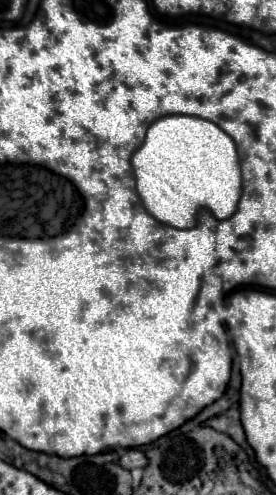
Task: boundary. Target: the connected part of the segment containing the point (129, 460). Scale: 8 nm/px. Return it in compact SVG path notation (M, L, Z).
M130 448L130 450L124 450L120 454L120 462L126 470L132 470L132 468L144 468L148 464L148 458L144 456L144 452L140 452L136 448Z

